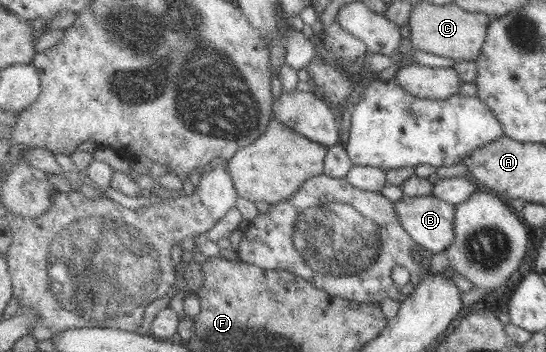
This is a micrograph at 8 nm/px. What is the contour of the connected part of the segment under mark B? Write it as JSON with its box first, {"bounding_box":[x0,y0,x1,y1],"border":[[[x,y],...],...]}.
{"bounding_box":[393,194,453,254],"border":[[[431,194],[420,197],[402,195],[393,203],[393,208],[401,228],[421,248],[434,254],[451,246],[453,242],[453,204],[443,202]]]}

